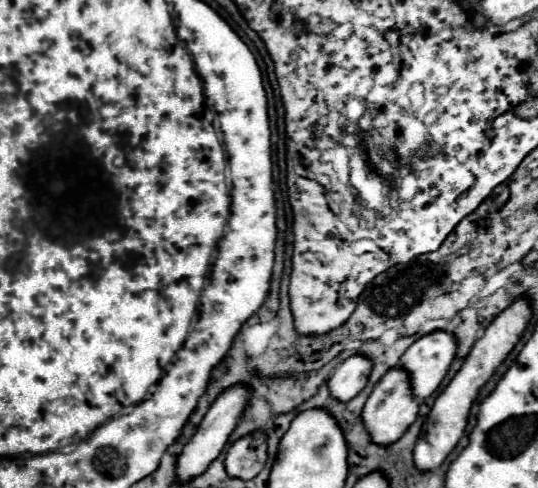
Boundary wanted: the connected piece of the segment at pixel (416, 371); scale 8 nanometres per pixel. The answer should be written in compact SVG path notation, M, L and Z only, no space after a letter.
M445 330L425 334L407 348L407 352L401 356L401 366L407 370L413 394L419 400L425 400L439 388L455 354L457 340Z

